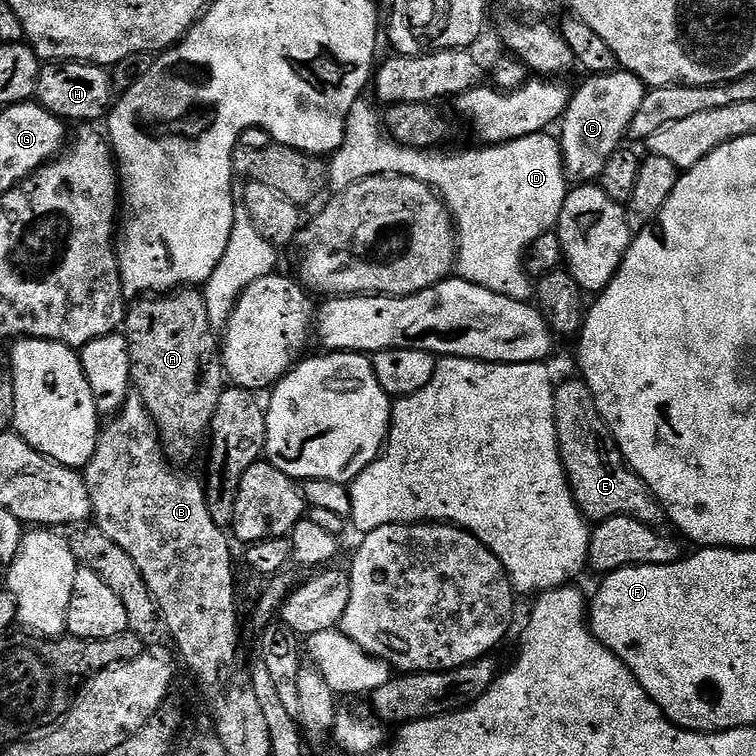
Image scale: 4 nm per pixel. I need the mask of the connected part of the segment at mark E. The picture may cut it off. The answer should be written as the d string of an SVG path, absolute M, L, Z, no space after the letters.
M583 379L564 380L555 385L554 418L560 447L560 461L568 476L574 502L589 522L629 516L651 528L659 529L662 509L659 500L644 485L643 480L624 462L624 455L604 424L591 390Z

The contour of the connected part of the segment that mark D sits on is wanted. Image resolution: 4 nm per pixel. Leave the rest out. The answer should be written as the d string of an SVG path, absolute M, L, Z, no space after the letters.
M361 98L354 102L354 106L350 106L342 146L337 152L332 153L327 165L327 183L331 187L333 184L333 189L339 190L371 176L405 176L430 186L444 201L454 221L455 275L486 290L494 290L494 294L527 301L530 296L530 277L524 270L524 253L528 251L532 241L537 240L544 232L553 231L559 225L564 199L570 191L570 180L564 170L559 139L548 132L539 132L505 144L480 146L477 147L477 152L440 152L444 150L404 148L401 144L389 140L382 131L381 113L376 113L372 109L373 101L369 100Z

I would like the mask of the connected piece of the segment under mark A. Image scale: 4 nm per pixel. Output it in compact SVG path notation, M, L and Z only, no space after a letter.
M185 286L167 294L137 300L140 301L133 308L131 305L127 309L122 325L123 335L128 338L131 387L154 422L165 456L173 465L188 464L195 458L200 443L209 435L212 419L218 410L218 398L226 387L224 370L217 356L218 336L206 310L204 293L195 287Z

